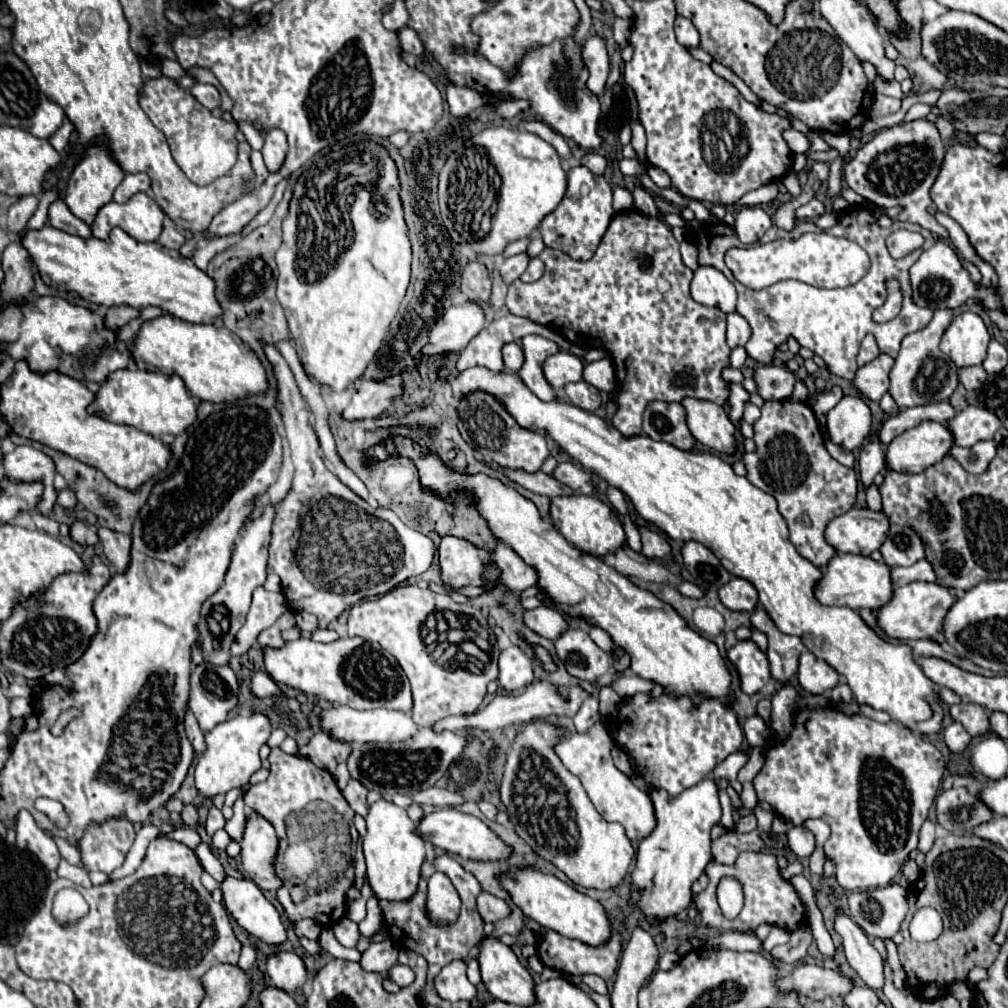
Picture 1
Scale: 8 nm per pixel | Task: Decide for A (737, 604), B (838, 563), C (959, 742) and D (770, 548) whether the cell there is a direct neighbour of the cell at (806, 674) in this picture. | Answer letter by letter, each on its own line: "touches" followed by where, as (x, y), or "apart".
A: apart
B: apart
C: apart
D: touches (826, 662)

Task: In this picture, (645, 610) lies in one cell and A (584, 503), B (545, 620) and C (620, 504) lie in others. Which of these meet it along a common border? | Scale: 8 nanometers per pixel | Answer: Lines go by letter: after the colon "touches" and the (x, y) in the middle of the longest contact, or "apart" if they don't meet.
A: touches (576, 546)
B: touches (560, 610)
C: apart

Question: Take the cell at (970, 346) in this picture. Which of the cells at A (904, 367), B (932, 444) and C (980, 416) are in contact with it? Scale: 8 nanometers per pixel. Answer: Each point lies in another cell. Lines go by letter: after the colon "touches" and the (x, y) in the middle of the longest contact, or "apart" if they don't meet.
A: touches (940, 341)
B: apart
C: apart

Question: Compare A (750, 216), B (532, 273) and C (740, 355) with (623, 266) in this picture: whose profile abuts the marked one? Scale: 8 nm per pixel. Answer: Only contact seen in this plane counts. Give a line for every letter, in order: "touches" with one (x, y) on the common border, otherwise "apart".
A: apart
B: touches (540, 277)
C: touches (728, 356)

